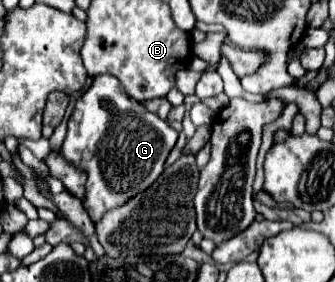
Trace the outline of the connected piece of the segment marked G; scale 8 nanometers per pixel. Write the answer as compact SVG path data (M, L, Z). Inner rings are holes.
M101 74L93 78L91 88L75 104L65 142L61 146L61 156L69 164L85 170L87 184L81 202L89 218L99 222L105 212L113 210L113 206L123 206L129 198L147 190L159 178L175 142L177 132L167 120L145 110L141 102L133 102L117 78ZM83 152L93 152L93 156L85 160Z

